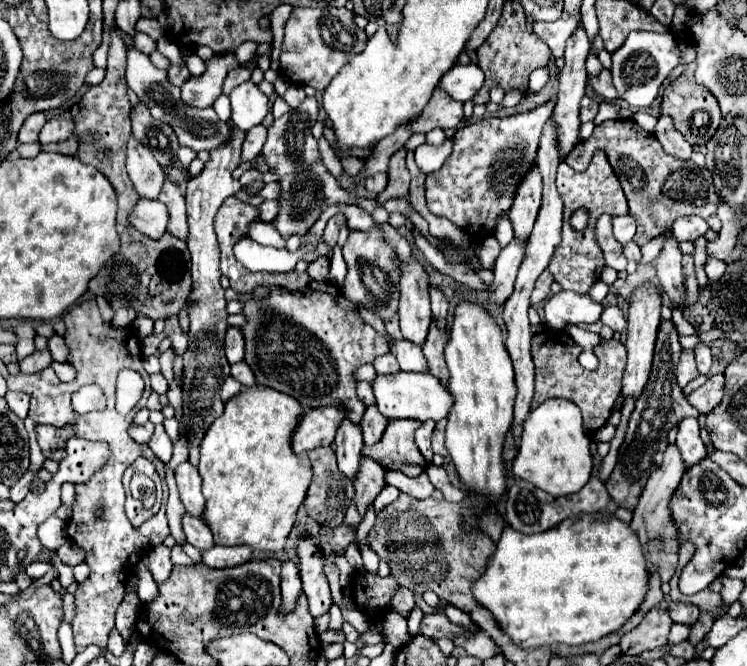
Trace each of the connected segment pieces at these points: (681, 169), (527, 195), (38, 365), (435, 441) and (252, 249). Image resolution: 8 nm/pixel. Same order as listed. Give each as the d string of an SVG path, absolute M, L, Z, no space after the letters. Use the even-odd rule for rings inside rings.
M634 119L604 121L594 129L590 139L580 141L572 149L572 153L568 153L566 163L574 171L584 171L596 149L606 151L612 169L618 173L624 195L628 199L630 215L638 223L638 231L634 235L634 241L638 245L644 245L650 239L668 233L670 225L684 215L700 215L712 231L720 231L720 219L716 215L718 195L712 183L712 173L708 169L698 167L690 159L684 161L666 155L654 133L644 131L640 125L634 123Z
M532 169L528 177L524 177L524 185L520 185L520 193L516 193L516 201L510 209L510 223L514 229L514 237L526 241L534 227L542 197L542 181L538 169Z
M44 349L44 351L36 351L30 357L18 361L18 367L22 373L40 373L42 369L50 365L50 361L52 361L52 355L48 349Z
M442 419L442 421L436 423L434 435L432 435L432 449L434 449L434 453L438 453L442 457L448 455L448 451L444 447L444 429L446 429L446 419Z
M242 239L240 243L234 245L234 255L246 269L286 273L286 271L294 269L296 263L300 263L300 261L308 263L319 257L331 259L333 251L325 242L321 242L314 252L298 249L294 253L290 253L290 251L280 251L274 247L258 245L252 239Z

